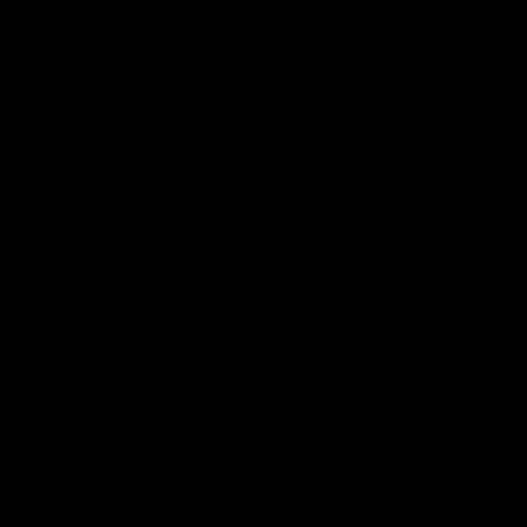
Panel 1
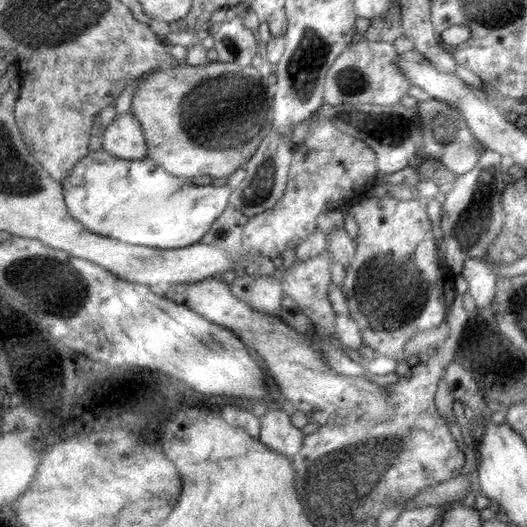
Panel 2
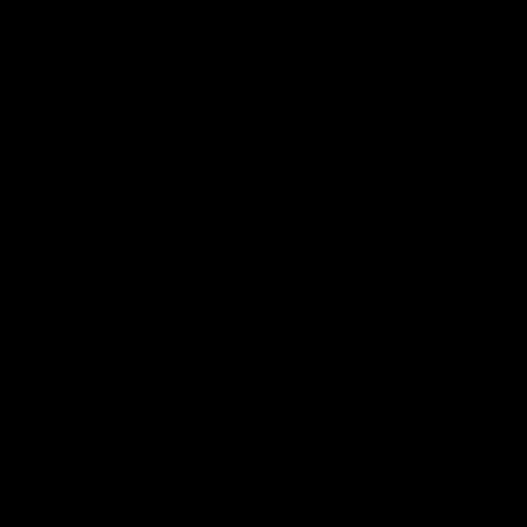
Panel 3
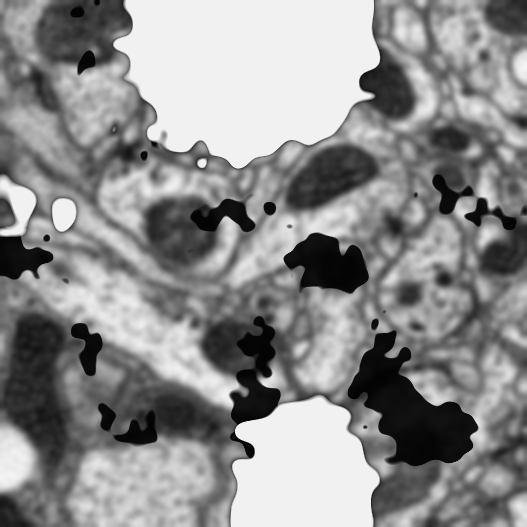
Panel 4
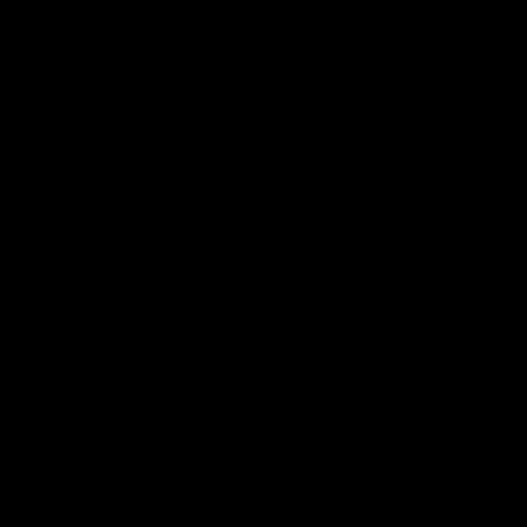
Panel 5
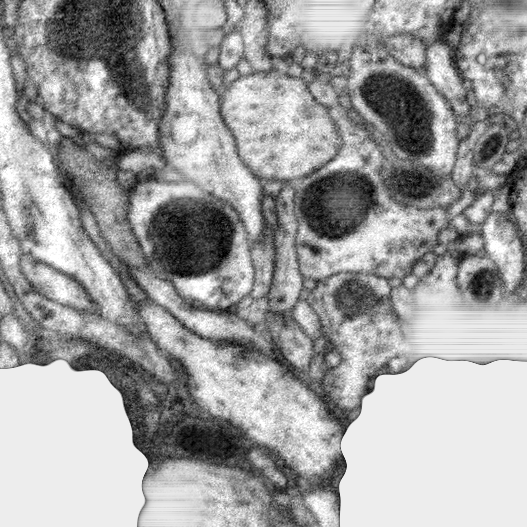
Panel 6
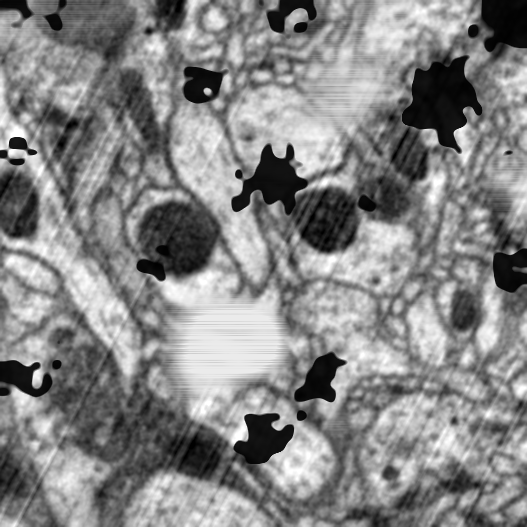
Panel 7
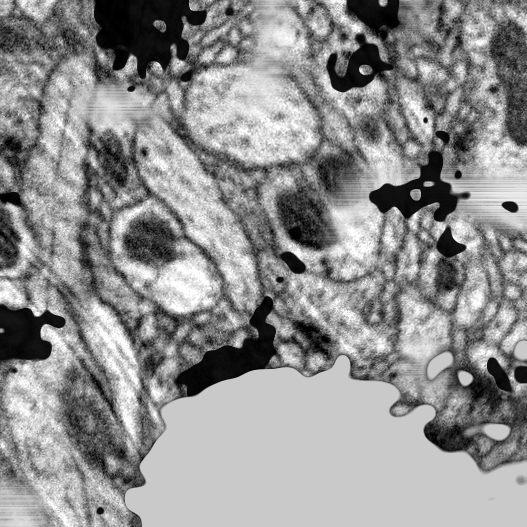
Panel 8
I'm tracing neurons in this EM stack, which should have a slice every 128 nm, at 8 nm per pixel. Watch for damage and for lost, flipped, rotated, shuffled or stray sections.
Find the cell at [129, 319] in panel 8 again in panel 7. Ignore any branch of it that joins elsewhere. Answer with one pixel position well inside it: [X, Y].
[130, 274]

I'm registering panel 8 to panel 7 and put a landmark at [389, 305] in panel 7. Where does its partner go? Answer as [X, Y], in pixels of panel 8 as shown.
[369, 290]

